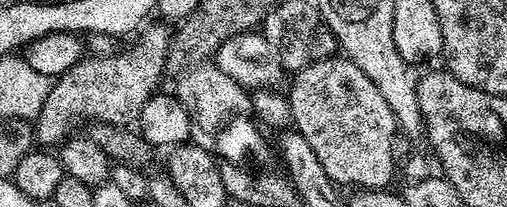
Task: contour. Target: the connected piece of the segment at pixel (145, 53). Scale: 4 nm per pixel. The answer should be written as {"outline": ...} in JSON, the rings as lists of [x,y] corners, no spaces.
{"outline":[[[149,26],[135,37],[136,42],[127,52],[83,57],[53,81],[50,94],[46,96],[42,110],[33,123],[33,135],[39,145],[61,143],[71,131],[70,126],[81,118],[122,126],[131,125],[139,119],[142,106],[155,95],[162,74],[165,75],[165,60],[171,44],[170,28]]]}

